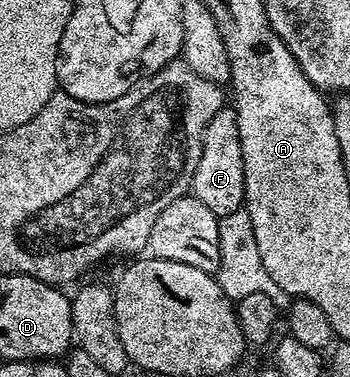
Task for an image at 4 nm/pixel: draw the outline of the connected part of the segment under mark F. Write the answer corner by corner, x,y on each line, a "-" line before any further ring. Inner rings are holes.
225,106
209,122
201,141
201,158
191,179
190,191
215,216
235,213
244,205
244,156
241,154
240,124
234,107

